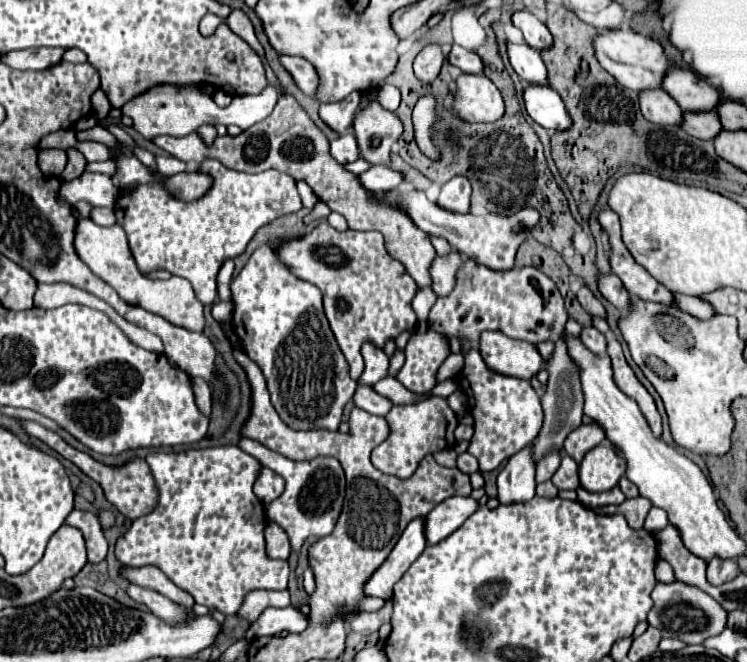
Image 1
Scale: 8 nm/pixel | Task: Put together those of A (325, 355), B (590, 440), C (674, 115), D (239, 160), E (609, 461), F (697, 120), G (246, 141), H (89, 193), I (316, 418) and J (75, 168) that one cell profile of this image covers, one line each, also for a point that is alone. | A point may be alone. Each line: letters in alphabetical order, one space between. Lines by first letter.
A I
B
C
D G
E
F
H
J

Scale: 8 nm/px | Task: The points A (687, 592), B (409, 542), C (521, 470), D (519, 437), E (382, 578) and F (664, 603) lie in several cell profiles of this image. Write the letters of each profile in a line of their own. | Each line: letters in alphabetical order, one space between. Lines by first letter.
A F
B E
C
D

